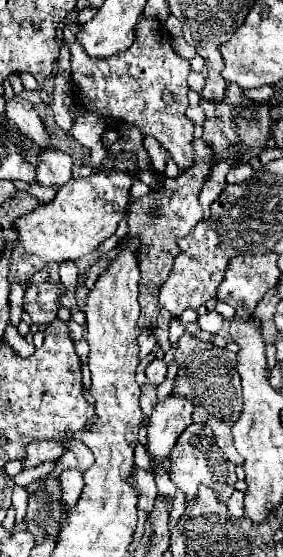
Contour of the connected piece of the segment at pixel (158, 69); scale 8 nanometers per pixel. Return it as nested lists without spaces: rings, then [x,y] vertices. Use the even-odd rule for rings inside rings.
[[[142,16],[142,20],[138,20],[138,24],[134,26],[134,44],[126,50],[120,52],[118,56],[110,56],[106,60],[94,60],[92,56],[86,56],[86,52],[82,52],[82,44],[78,44],[78,26],[80,24],[72,24],[72,26],[64,26],[64,44],[68,46],[70,54],[72,54],[72,82],[74,82],[74,102],[80,110],[84,112],[94,112],[100,114],[104,118],[114,118],[114,120],[122,120],[130,126],[136,126],[142,134],[150,134],[154,136],[164,148],[168,148],[172,160],[178,164],[180,170],[186,170],[188,166],[194,164],[194,152],[192,152],[192,134],[194,134],[194,122],[190,118],[186,118],[186,108],[188,108],[188,84],[186,78],[190,74],[190,62],[180,58],[174,48],[172,48],[172,40],[168,30],[164,28],[164,24],[156,18],[146,18]],[[164,92],[172,94],[172,104],[164,102]]]

